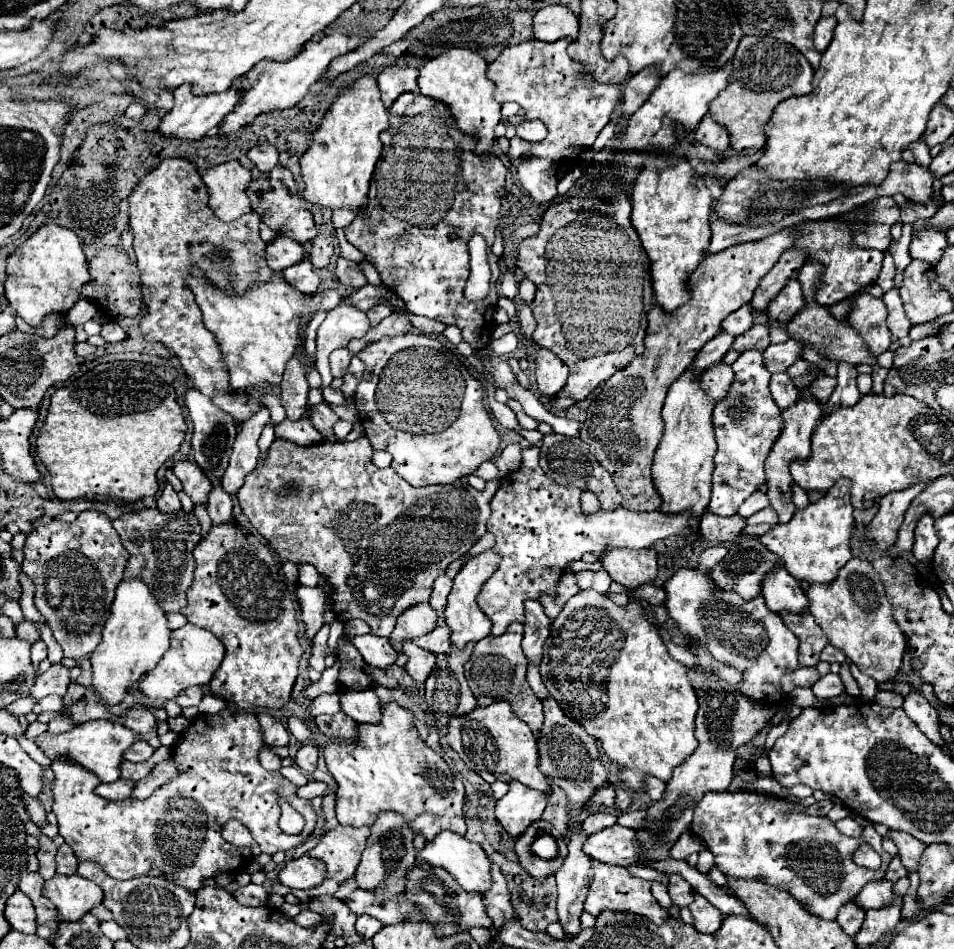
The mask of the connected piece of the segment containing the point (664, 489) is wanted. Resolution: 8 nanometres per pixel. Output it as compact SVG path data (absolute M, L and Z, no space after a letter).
M692 368L676 378L666 394L662 408L662 418L666 422L664 438L658 444L652 464L652 478L662 496L662 512L692 512L694 516L702 516L710 502L710 482L714 472L712 458L716 452L712 430L714 404L716 402L702 390L700 378L692 378Z

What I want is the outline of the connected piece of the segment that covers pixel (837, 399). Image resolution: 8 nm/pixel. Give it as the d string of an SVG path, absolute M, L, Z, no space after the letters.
M838 362L838 386L834 388L830 400L824 404L824 414L832 412L836 406L854 406L860 398L858 386L856 386L856 368L846 362Z

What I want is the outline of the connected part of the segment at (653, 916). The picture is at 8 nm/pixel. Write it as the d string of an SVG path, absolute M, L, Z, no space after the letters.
M592 860L592 870L594 870L594 878L588 890L588 898L584 902L584 910L590 912L592 916L598 916L602 910L626 910L626 912L636 912L640 916L650 918L654 924L664 924L670 918L670 912L666 908L662 908L656 898L650 892L650 882L634 878L626 872L626 868L622 866L608 866L604 862L596 862Z

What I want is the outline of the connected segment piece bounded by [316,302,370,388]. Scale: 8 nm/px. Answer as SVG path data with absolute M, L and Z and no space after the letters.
M340 302L336 308L328 310L326 320L318 328L316 344L316 368L322 376L322 388L330 386L332 374L328 366L328 356L332 350L344 346L344 342L350 342L352 338L362 338L370 328L370 320L366 312L356 310L354 306L348 306L346 302Z

